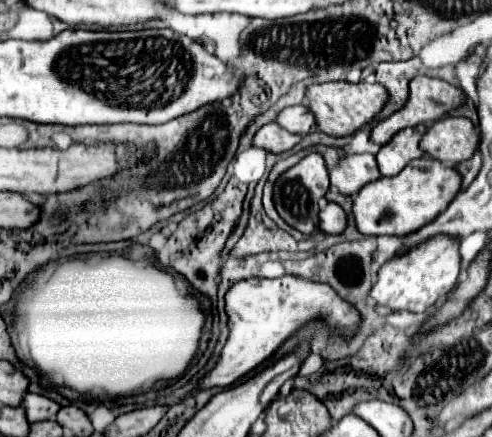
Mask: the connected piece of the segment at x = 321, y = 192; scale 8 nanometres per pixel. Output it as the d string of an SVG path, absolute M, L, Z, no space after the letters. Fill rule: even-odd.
M313 152L313 154L305 156L297 166L287 170L283 176L279 176L279 180L275 182L273 202L275 202L275 208L277 208L279 216L289 226L293 226L295 230L299 230L303 234L311 234L317 226L317 214L319 214L317 202L327 194L327 190L329 190L327 166L325 166L321 154Z

